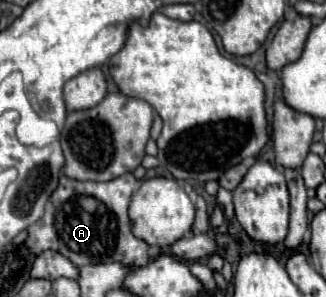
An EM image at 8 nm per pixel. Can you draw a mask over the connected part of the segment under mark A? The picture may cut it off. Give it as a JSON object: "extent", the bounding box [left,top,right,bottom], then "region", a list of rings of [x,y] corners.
{"extent":[26,175,150,267],"region":[[[66,175],[60,177],[56,191],[46,203],[46,213],[32,227],[28,227],[26,247],[40,255],[42,251],[60,251],[78,267],[90,263],[124,263],[142,267],[148,263],[150,247],[132,235],[128,219],[128,205],[134,191],[134,175],[120,175],[108,183],[78,181]]]}

